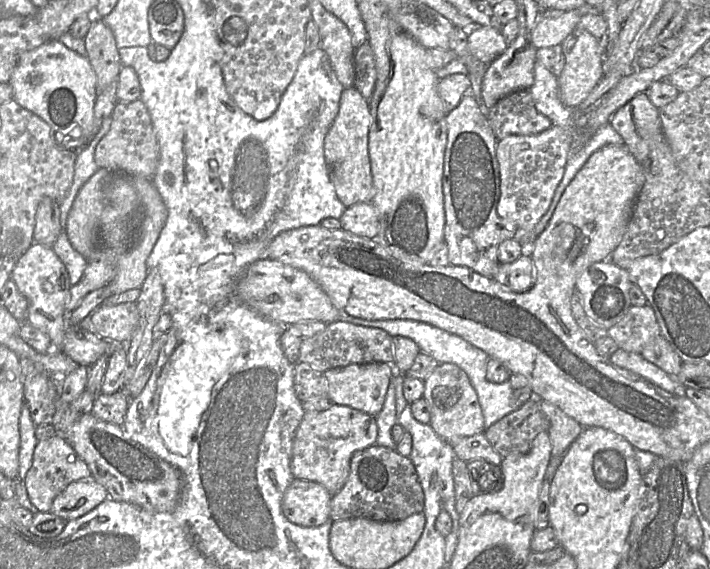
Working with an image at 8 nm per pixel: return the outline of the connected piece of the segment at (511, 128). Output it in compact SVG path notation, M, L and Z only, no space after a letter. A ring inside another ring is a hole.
M529 90L513 92L488 110L492 130L501 140L508 135L535 135L549 129L552 122L539 113Z

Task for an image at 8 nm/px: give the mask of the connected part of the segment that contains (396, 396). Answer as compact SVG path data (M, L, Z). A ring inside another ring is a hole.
M394 369L383 407L374 416L378 426L376 444L393 450L396 450L396 443L392 439L392 427L398 422L399 416L408 404L403 395L403 377L404 374Z

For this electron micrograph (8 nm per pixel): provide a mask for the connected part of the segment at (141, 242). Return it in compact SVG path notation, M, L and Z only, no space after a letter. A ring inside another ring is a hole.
M99 168L75 197L68 214L66 232L72 247L88 262L105 261L114 266L114 278L106 286L110 289L111 295L115 295L141 288L148 271L146 260L166 219L166 206L151 179Z

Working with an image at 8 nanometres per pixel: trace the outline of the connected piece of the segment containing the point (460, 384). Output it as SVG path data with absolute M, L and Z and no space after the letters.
M439 363L424 380L422 398L429 406L429 425L440 438L447 442L457 442L461 438L484 433L484 417L477 393L467 374L457 365Z

